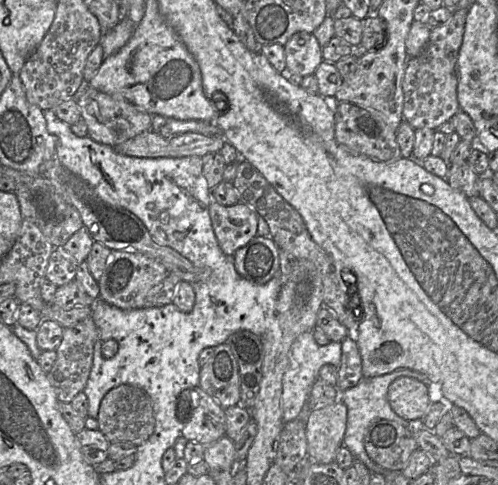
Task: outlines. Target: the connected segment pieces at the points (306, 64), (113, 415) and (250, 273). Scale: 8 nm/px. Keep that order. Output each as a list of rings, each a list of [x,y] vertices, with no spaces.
[[[298,32],[284,45],[286,73],[312,75],[322,63],[322,47],[313,33]]]
[[[122,384],[109,390],[103,397],[97,417],[99,430],[110,442],[144,443],[153,433],[155,418],[149,396],[140,388]]]
[[[255,236],[232,256],[238,274],[246,280],[263,285],[279,274],[278,248],[269,237]]]

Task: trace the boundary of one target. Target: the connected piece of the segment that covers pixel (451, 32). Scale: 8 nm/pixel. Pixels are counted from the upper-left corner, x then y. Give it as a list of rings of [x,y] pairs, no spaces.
[[[453,10],[451,19],[440,27],[431,28],[427,44],[422,52],[408,58],[402,81],[403,120],[414,130],[438,129],[459,111],[457,99],[458,66],[457,60],[463,41],[468,10]]]

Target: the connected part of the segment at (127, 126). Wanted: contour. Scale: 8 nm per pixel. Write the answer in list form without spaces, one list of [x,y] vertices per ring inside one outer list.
[[[86,83],[73,97],[87,125],[88,137],[100,144],[115,147],[138,134],[151,130],[152,115],[125,99],[98,91]]]

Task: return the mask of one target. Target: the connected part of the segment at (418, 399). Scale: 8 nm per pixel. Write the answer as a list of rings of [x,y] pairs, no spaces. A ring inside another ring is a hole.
[[[410,377],[394,380],[388,388],[387,396],[392,410],[408,421],[421,420],[431,405],[427,386]]]

